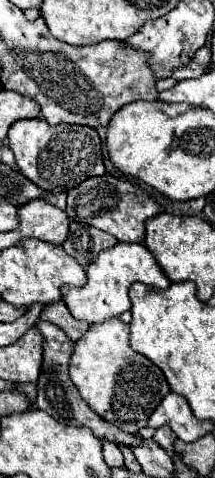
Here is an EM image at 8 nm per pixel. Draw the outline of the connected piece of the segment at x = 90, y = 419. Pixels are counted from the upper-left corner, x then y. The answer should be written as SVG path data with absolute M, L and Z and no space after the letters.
M37 320L35 328L43 334L45 344L43 344L43 368L41 368L41 376L37 380L39 386L39 394L37 394L37 408L47 412L49 416L53 416L57 422L61 424L69 424L69 426L89 426L95 436L99 440L109 440L109 442L119 442L123 446L135 446L139 444L139 438L133 434L123 432L119 426L111 424L111 422L103 422L103 418L99 418L99 414L95 414L87 402L83 402L83 398L79 398L79 392L75 390L75 384L71 382L69 376L69 360L71 360L71 350L75 348L75 342L67 338L67 334L63 334L63 330L59 330L59 326L51 324L51 322L43 322Z

